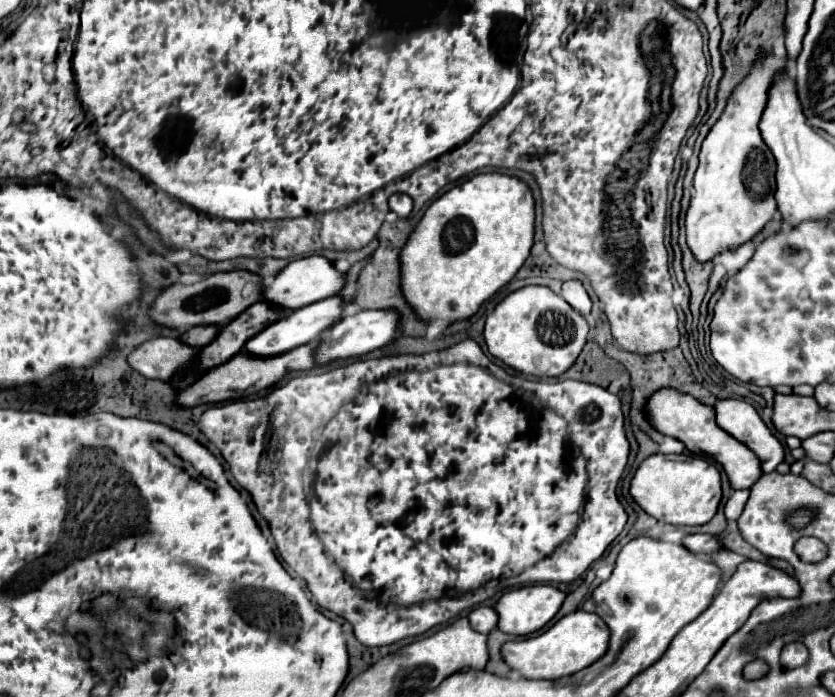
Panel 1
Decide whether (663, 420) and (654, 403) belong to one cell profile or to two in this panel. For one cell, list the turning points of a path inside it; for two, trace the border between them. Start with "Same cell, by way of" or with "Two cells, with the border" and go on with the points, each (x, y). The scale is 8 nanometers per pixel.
Same cell, by way of (659, 413)

